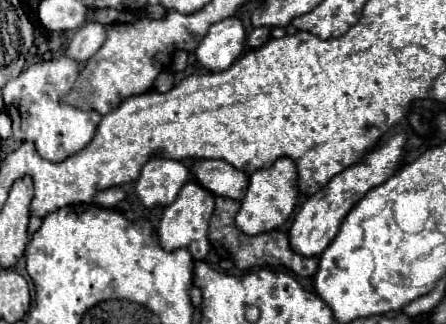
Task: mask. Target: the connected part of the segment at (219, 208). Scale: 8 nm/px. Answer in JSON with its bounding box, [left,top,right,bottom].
[209,198,319,276]

